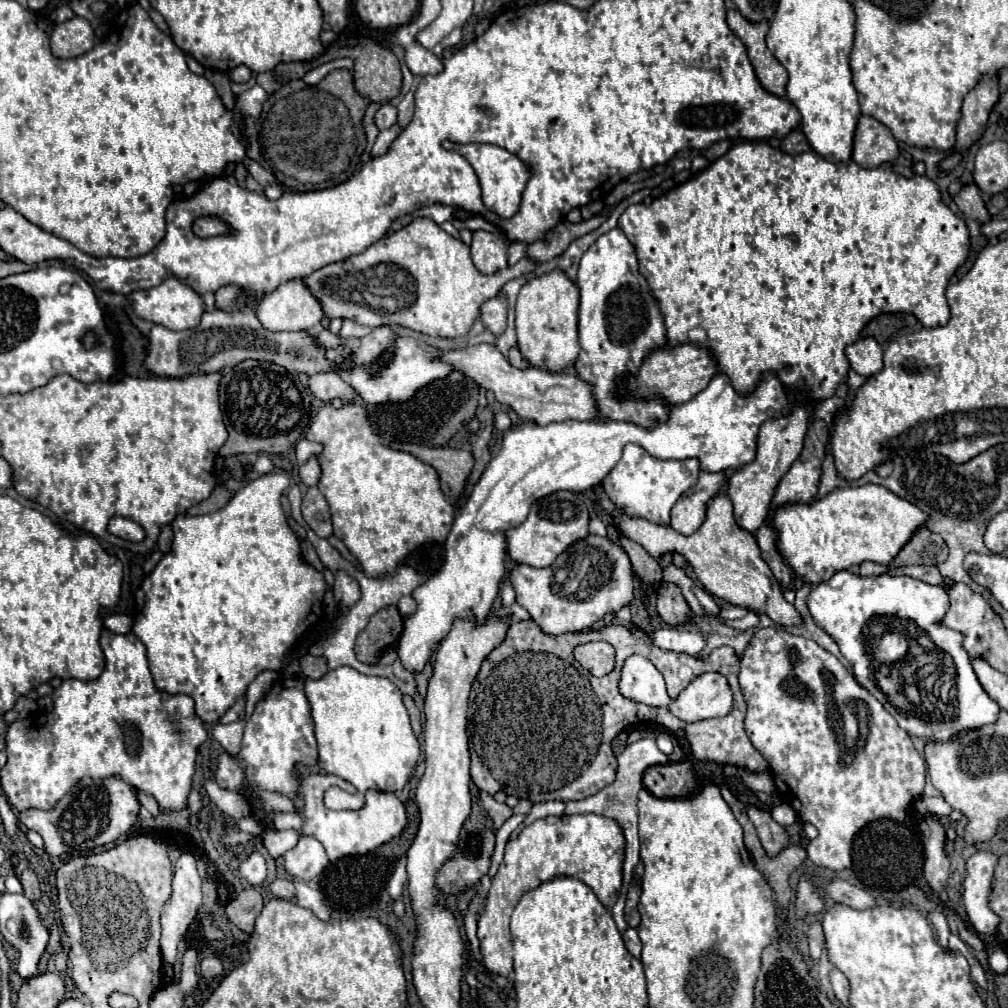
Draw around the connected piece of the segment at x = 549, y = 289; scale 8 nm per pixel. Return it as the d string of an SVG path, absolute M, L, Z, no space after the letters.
M560 270L526 282L516 302L518 348L530 366L560 372L570 368L580 352L578 344L578 288Z

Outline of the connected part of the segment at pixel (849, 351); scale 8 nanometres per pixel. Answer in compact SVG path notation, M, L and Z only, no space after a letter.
M862 338L846 348L846 356L850 360L852 370L860 376L874 376L882 370L882 348L874 338Z

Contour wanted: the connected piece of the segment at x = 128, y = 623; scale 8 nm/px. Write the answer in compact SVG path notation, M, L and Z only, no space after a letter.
M110 614L104 618L104 628L112 630L114 634L128 634L132 626L134 626L134 620L128 614Z

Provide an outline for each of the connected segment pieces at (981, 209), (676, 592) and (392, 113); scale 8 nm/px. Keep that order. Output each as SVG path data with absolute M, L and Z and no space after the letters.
M976 184L962 186L962 190L952 196L952 200L956 202L956 206L960 208L960 212L966 218L972 218L972 220L978 220L978 222L988 222L990 220L990 214L984 206L984 200L982 200Z
M662 582L656 592L656 598L658 598L656 608L658 608L658 614L662 616L664 622L668 622L672 626L688 622L690 608L688 608L678 586L674 586L670 582Z
M382 104L380 110L376 112L376 126L378 126L380 130L386 130L386 128L390 128L390 126L396 124L396 118L398 118L396 106L392 106L392 104Z

